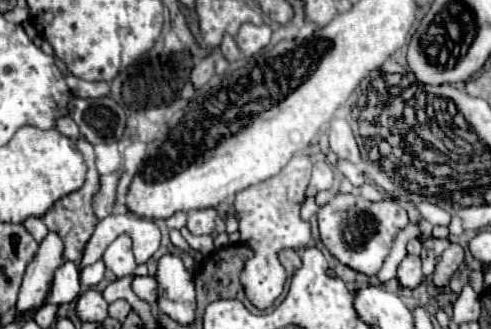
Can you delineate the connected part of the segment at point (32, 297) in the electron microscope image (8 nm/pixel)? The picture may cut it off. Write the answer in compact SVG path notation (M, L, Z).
M50 231L38 245L38 251L34 259L30 261L30 265L26 267L24 283L18 295L18 303L16 303L18 313L42 307L44 297L48 295L50 283L54 279L54 273L64 263L66 259L62 259L62 237Z

